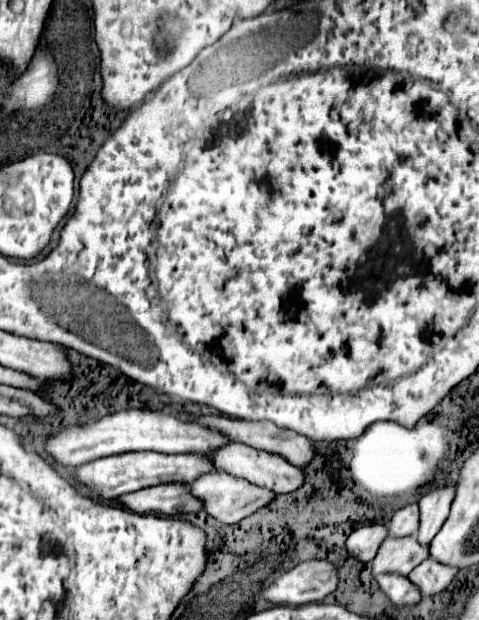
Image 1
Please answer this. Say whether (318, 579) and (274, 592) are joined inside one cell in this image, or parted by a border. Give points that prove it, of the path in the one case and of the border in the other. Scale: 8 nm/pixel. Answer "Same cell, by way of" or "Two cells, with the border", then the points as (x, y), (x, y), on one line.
Same cell, by way of (294, 580)

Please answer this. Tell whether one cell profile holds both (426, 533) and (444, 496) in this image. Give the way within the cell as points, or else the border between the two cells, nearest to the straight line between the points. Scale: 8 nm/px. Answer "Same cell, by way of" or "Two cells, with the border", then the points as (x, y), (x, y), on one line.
Same cell, by way of (433, 514)

